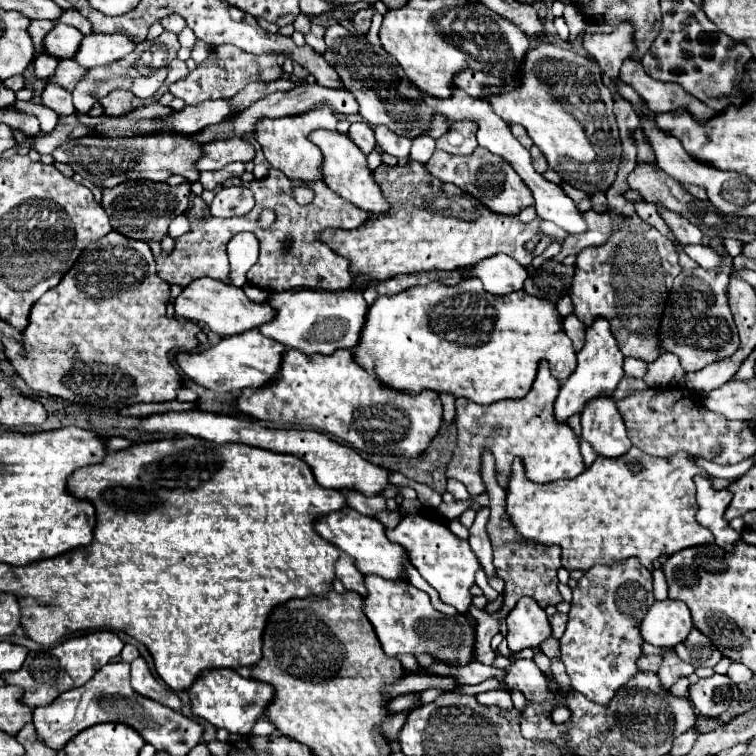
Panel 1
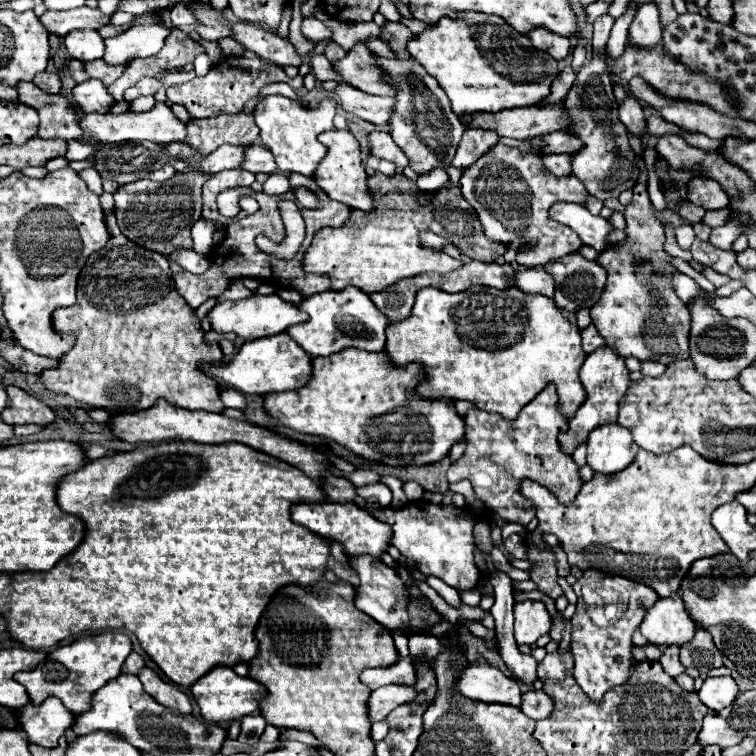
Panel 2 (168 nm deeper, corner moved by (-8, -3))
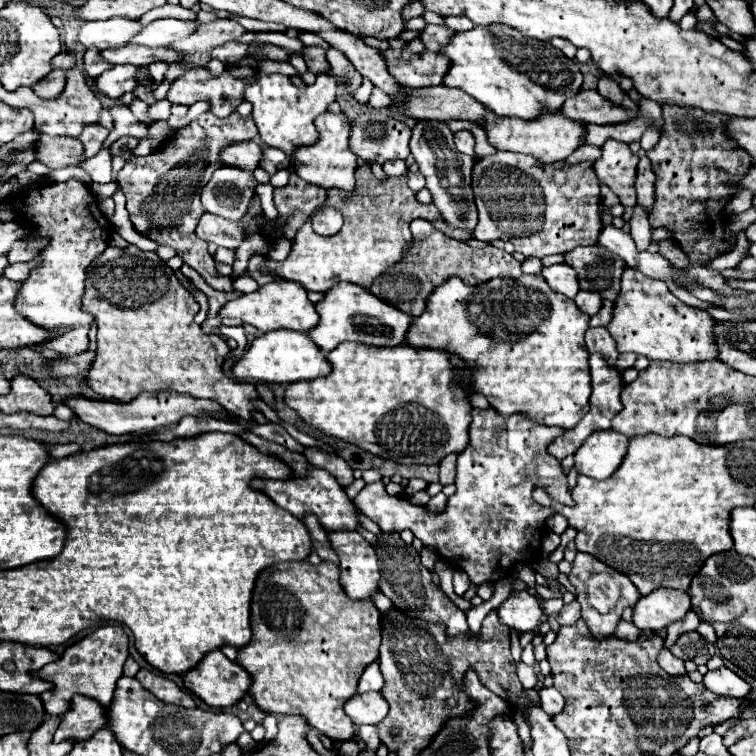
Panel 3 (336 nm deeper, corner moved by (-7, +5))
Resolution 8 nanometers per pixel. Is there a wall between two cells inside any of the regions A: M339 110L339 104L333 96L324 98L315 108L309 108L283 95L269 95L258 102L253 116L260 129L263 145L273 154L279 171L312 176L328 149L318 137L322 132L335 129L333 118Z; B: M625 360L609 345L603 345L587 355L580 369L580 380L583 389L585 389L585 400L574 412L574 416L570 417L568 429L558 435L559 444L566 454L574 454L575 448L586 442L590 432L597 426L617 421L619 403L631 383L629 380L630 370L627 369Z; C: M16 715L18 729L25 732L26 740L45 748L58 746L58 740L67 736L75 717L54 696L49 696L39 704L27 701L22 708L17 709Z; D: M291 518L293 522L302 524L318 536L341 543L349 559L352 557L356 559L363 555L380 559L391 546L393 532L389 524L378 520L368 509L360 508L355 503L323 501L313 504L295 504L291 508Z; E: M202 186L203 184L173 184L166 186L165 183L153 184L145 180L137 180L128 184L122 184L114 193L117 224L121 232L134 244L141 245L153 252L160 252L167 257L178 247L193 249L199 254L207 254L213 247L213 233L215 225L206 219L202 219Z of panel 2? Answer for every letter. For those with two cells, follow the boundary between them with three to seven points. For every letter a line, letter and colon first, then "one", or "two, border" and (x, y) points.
A: one
B: one
C: one
D: one
E: two, border (201, 219), (198, 219), (190, 228), (192, 248)

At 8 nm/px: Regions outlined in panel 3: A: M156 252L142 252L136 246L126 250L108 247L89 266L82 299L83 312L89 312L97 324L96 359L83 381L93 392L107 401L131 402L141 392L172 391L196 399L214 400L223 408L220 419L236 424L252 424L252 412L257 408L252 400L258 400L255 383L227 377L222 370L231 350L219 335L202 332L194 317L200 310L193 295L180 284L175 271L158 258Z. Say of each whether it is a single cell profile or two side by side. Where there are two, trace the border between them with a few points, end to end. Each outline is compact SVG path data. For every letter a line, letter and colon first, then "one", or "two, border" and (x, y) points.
A: one

